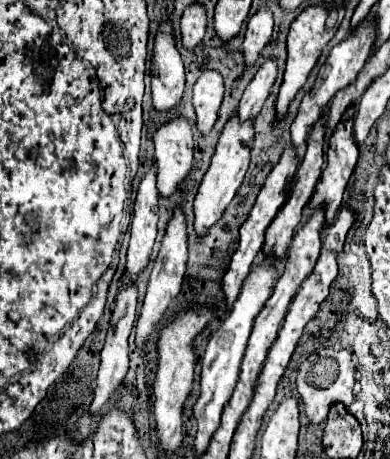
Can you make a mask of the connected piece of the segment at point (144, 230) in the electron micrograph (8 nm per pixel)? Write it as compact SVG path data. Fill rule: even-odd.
M152 158L152 166L144 174L138 194L134 200L132 214L132 236L128 246L128 270L124 284L134 284L136 274L148 264L148 256L152 252L156 240L156 222L158 222L158 188L156 188L156 160Z

